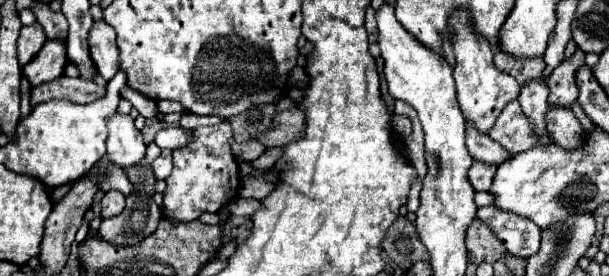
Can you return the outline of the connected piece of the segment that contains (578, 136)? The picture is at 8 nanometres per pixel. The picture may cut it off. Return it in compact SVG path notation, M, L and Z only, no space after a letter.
M550 107L546 113L546 125L554 143L564 149L578 149L586 139L586 131L570 109Z

